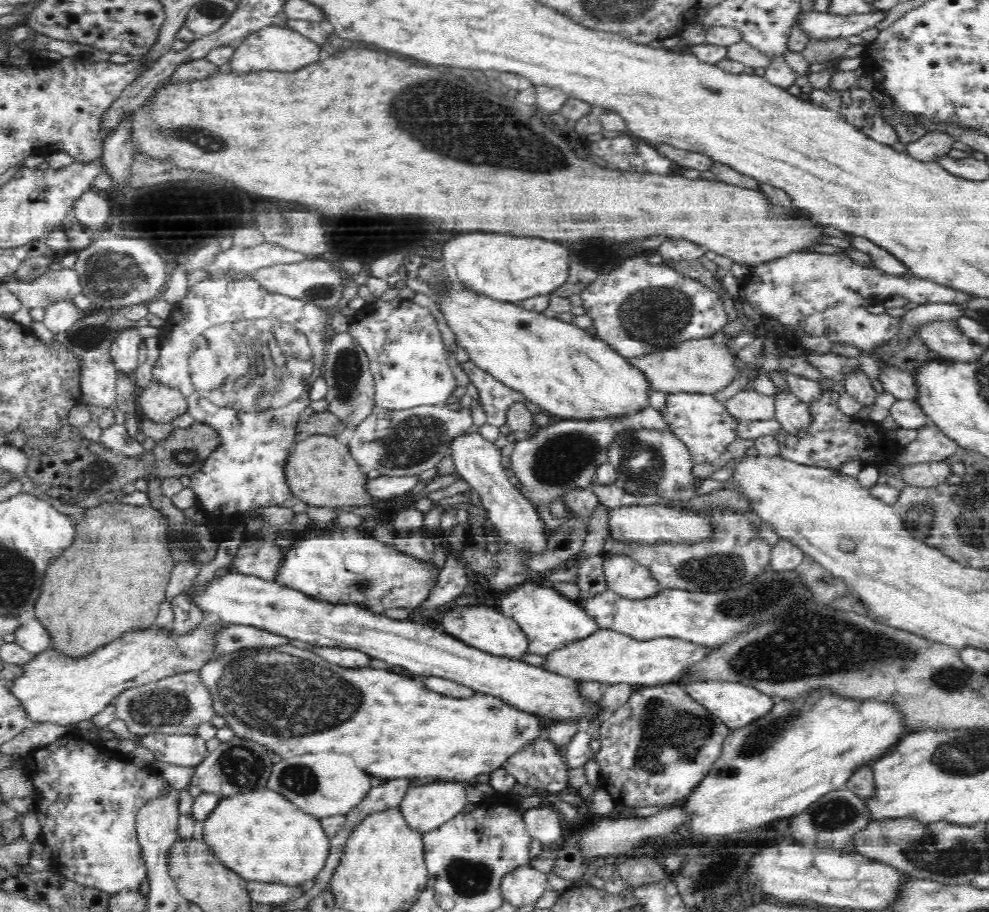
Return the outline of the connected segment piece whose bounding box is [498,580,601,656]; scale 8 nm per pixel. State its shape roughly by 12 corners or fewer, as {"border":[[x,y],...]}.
{"border":[[532,580],[498,609],[538,656],[601,630],[580,601]]}

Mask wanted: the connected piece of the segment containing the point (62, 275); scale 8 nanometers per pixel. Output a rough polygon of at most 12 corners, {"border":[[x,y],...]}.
{"border":[[74,269],[8,284],[24,308],[50,308],[81,292]]}

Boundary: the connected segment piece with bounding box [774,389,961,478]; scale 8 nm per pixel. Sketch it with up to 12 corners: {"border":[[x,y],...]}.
{"border":[[819,390],[809,423],[775,432],[777,454],[839,470],[874,465],[899,478],[961,446],[936,425],[901,446],[880,422],[840,410]]}

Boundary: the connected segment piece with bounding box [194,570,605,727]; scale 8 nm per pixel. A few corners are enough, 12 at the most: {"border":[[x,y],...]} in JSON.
{"border":[[231,570],[194,598],[231,624],[358,649],[586,727],[582,682]]}

